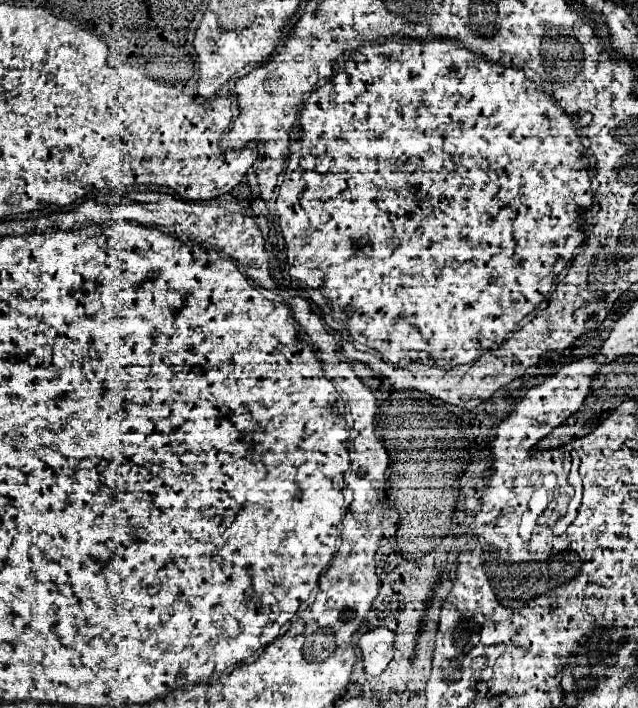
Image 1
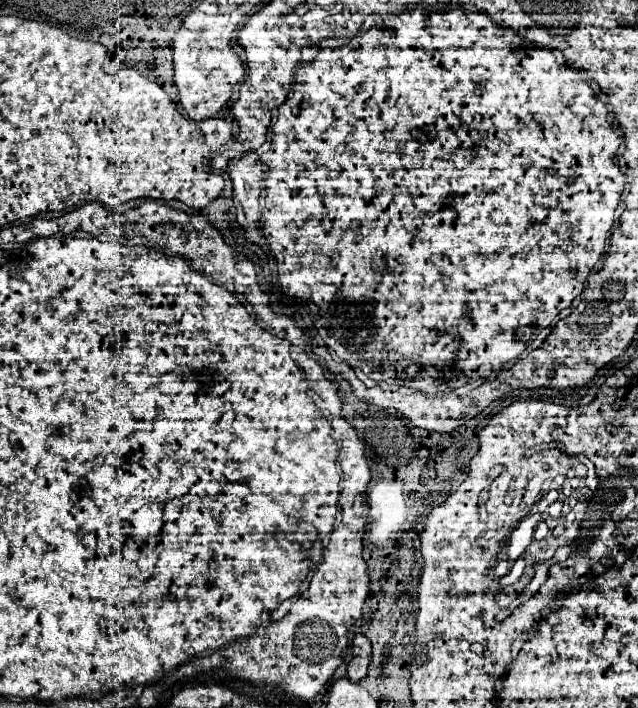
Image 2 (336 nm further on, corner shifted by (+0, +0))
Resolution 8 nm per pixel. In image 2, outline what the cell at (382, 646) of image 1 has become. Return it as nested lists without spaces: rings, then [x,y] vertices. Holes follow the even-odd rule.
[[[355,635],[353,639],[353,659],[349,663],[347,675],[351,681],[361,681],[367,677],[367,669],[371,663],[371,641],[365,635]]]

